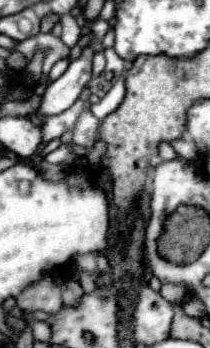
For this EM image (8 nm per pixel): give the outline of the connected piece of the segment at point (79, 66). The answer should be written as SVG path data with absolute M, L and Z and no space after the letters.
M96 18L92 22L90 44L82 50L80 58L72 60L68 70L46 88L44 100L40 104L40 114L44 114L44 116L60 114L76 102L76 98L80 96L80 92L84 90L84 86L88 84L88 80L92 76L92 58L94 58L94 54L104 50L102 40L104 40L104 34L108 32L108 28L110 28L110 24L104 18Z

